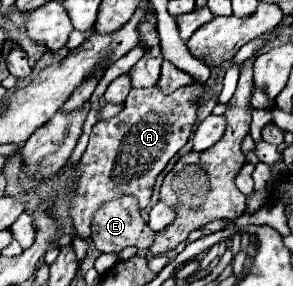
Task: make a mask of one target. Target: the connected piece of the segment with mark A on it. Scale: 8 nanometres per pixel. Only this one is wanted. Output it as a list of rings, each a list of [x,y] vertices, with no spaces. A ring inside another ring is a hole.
[[[191,84],[177,88],[173,94],[163,94],[159,88],[131,90],[121,114],[109,120],[99,120],[89,138],[89,146],[73,172],[71,220],[79,238],[91,236],[91,214],[99,204],[115,196],[133,194],[139,198],[139,208],[147,208],[153,194],[153,184],[167,162],[187,144],[191,126],[197,118],[197,102],[203,96],[203,86]]]

